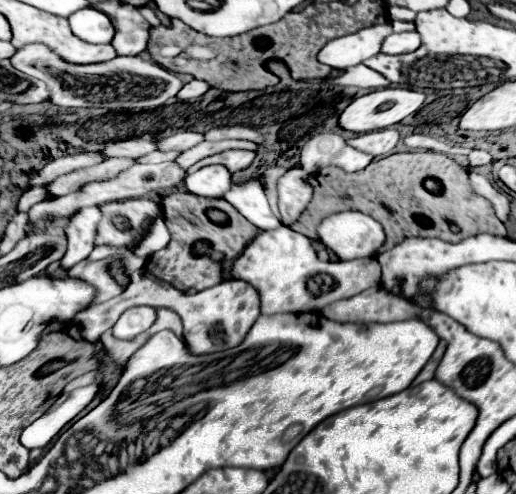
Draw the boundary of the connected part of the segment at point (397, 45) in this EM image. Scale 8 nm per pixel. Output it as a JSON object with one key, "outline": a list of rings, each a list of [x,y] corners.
{"outline":[[[400,32],[400,34],[390,34],[386,40],[384,40],[384,46],[382,46],[382,52],[384,54],[408,54],[408,52],[414,52],[420,48],[420,34],[418,32]]]}

